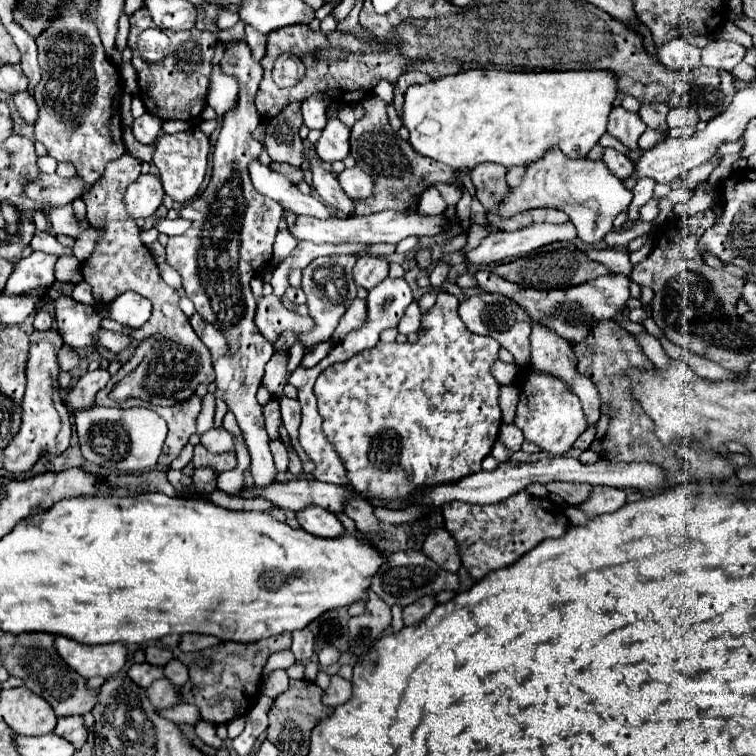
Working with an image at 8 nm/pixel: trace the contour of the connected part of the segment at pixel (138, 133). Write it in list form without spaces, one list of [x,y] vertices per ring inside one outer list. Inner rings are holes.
[[[145,113],[139,119],[135,119],[135,123],[133,123],[133,135],[135,135],[135,139],[139,143],[149,145],[151,141],[155,141],[161,135],[161,121],[155,115]]]

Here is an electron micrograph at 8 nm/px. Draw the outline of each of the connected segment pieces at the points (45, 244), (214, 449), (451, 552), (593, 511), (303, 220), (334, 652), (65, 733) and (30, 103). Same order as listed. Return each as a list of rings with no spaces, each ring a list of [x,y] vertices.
[[[35,231],[33,239],[31,239],[31,247],[35,251],[43,251],[43,253],[55,253],[55,255],[73,255],[71,248],[63,247],[51,231]]]
[[[209,429],[201,435],[201,445],[211,451],[211,453],[223,453],[223,451],[233,451],[233,441],[231,441],[231,435],[225,431],[225,429]]]
[[[435,529],[427,535],[423,543],[423,553],[429,559],[433,559],[439,567],[443,567],[445,571],[457,573],[461,569],[459,551],[455,547],[455,541],[451,539],[451,535],[447,535],[445,529]]]
[[[593,487],[591,495],[587,501],[579,503],[579,511],[583,511],[587,517],[603,515],[603,513],[613,513],[615,509],[623,507],[627,503],[625,491],[617,487]]]
[[[381,211],[373,213],[367,217],[353,217],[353,219],[343,219],[343,217],[331,217],[331,219],[315,219],[315,217],[297,217],[297,223],[293,229],[295,239],[299,241],[313,241],[313,243],[399,243],[401,239],[415,235],[437,235],[437,233],[447,233],[451,231],[453,225],[459,225],[461,219],[455,215],[455,219],[449,219],[447,213],[441,215],[421,215],[417,213],[401,213],[401,211]]]
[[[325,647],[318,652],[319,665],[324,668],[338,661],[341,656],[341,652],[334,647]]]
[[[75,715],[75,717],[61,717],[53,733],[63,737],[63,739],[67,739],[77,749],[81,749],[83,743],[87,741],[87,727],[83,723],[83,717],[79,717],[79,715]]]
[[[21,91],[21,93],[15,93],[13,95],[13,101],[21,113],[21,117],[27,121],[27,123],[35,123],[35,115],[37,115],[37,103],[35,99],[29,95],[29,91]]]

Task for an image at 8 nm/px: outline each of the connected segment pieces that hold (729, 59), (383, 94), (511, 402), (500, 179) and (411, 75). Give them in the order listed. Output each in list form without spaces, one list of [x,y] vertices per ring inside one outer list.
[[[713,39],[707,43],[701,51],[701,61],[705,67],[715,67],[715,69],[725,69],[733,71],[735,65],[739,65],[745,57],[747,49],[735,41],[721,41]]]
[[[381,81],[373,91],[375,91],[375,95],[377,95],[379,99],[383,99],[387,105],[393,103],[393,95],[395,95],[395,93],[393,93],[393,85],[391,85],[391,83]]]
[[[513,385],[507,387],[499,387],[499,409],[501,409],[501,417],[503,423],[513,423],[515,419],[515,403],[519,401],[519,393]]]
[[[481,163],[479,167],[471,169],[471,179],[477,189],[475,195],[487,211],[507,193],[509,185],[505,181],[505,171],[507,169],[497,163]]]
[[[407,71],[407,73],[403,73],[403,75],[399,77],[397,87],[399,87],[401,95],[405,95],[407,87],[417,85],[417,83],[429,83],[429,81],[431,81],[431,77],[429,77],[427,73],[419,73],[419,71]]]

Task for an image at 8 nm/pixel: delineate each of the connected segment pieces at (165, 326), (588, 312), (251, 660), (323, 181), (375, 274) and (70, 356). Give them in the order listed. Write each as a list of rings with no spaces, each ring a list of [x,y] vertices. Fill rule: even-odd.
[[[123,155],[123,157],[115,159],[115,161],[111,161],[107,165],[103,177],[91,187],[89,193],[83,195],[83,201],[87,205],[89,223],[105,225],[105,231],[103,231],[103,237],[97,243],[93,255],[81,265],[81,273],[83,273],[83,279],[91,285],[95,300],[101,305],[105,305],[105,307],[117,295],[125,293],[127,289],[137,291],[139,295],[147,297],[153,303],[151,319],[139,329],[127,329],[109,318],[105,318],[101,322],[103,328],[120,333],[125,333],[126,331],[133,339],[129,349],[125,349],[125,351],[121,351],[117,355],[111,353],[111,351],[99,349],[101,355],[107,361],[125,363],[125,359],[131,357],[129,351],[135,349],[141,341],[145,341],[149,337],[157,339],[153,349],[139,363],[139,367],[133,373],[129,373],[123,381],[119,381],[115,385],[115,389],[111,391],[111,399],[117,401],[117,403],[123,403],[127,397],[139,397],[143,401],[149,401],[151,405],[173,405],[173,403],[183,403],[185,399],[189,399],[195,393],[197,385],[213,383],[215,381],[215,371],[213,371],[213,363],[211,363],[211,353],[207,351],[203,341],[195,335],[195,331],[187,323],[187,317],[179,309],[177,291],[171,289],[161,279],[153,255],[141,243],[139,229],[137,229],[135,221],[123,209],[123,191],[141,173],[141,163],[143,161],[133,157],[133,155]]]
[[[477,271],[475,277],[483,291],[503,293],[509,299],[515,299],[521,307],[527,309],[531,319],[543,319],[543,323],[551,323],[551,327],[555,327],[555,331],[559,331],[559,335],[563,335],[563,339],[567,339],[569,343],[583,341],[587,337],[587,331],[591,331],[591,327],[599,319],[617,317],[617,313],[621,313],[625,309],[625,301],[629,297],[629,283],[631,283],[629,277],[625,277],[623,273],[609,273],[591,283],[583,283],[577,287],[541,291],[541,289],[521,287],[503,277],[493,275],[491,271]]]
[[[281,633],[255,643],[219,643],[203,649],[201,653],[181,653],[177,659],[189,667],[189,681],[179,689],[181,701],[191,703],[199,709],[199,719],[211,725],[229,723],[235,717],[247,715],[257,703],[263,683],[263,667],[271,653],[291,647],[291,633]],[[197,657],[209,657],[213,663],[207,669],[195,665]]]
[[[309,159],[309,161],[311,161],[311,171],[313,171],[313,187],[315,187],[317,195],[327,205],[331,205],[339,213],[343,213],[345,217],[351,217],[355,213],[355,205],[345,195],[339,181],[335,179],[335,175],[331,171],[325,171],[325,167],[323,167],[323,163],[319,159]]]
[[[359,257],[353,267],[353,281],[363,289],[373,289],[389,273],[389,263],[379,257]]]
[[[63,345],[61,351],[59,351],[59,355],[57,355],[57,363],[59,363],[59,367],[61,367],[63,371],[75,369],[75,367],[79,365],[79,359],[81,359],[81,357],[79,357],[71,347],[67,347],[67,345]]]

